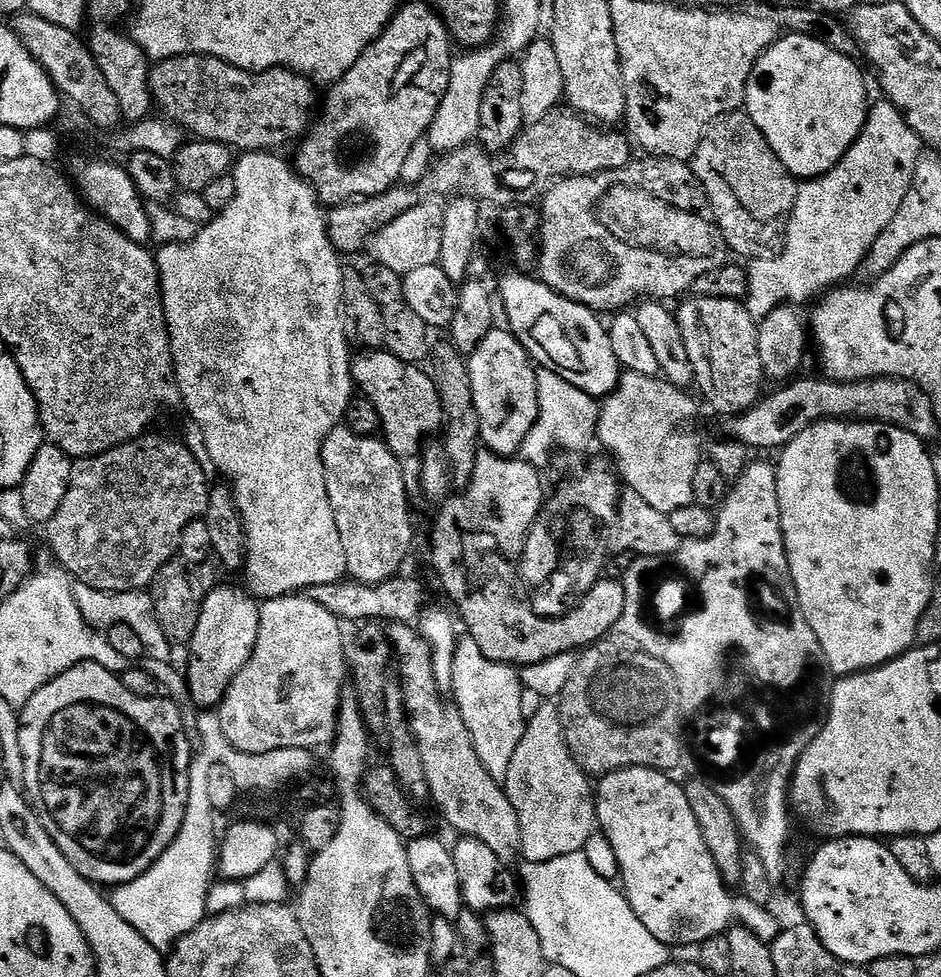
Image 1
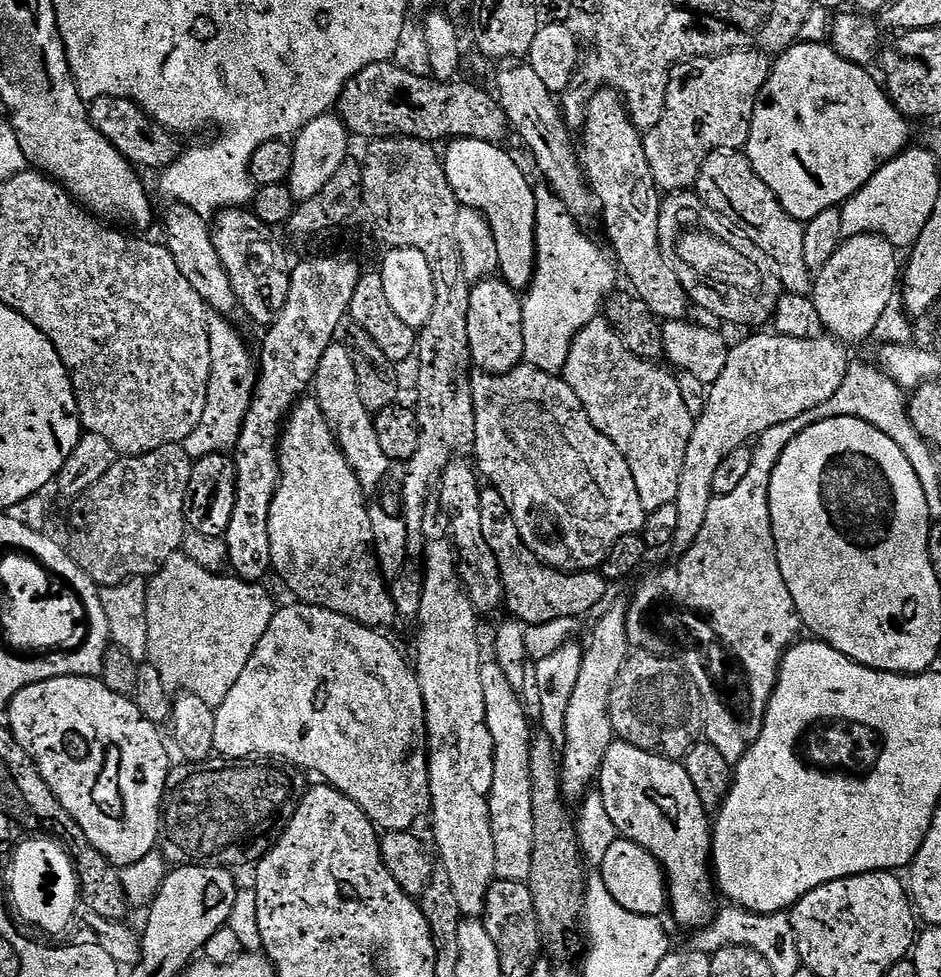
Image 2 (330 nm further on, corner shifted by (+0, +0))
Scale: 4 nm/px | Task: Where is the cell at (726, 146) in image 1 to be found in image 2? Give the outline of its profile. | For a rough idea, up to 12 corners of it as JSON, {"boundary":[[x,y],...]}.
{"boundary":[[743,151],[710,153],[694,192],[811,296],[804,224]]}

